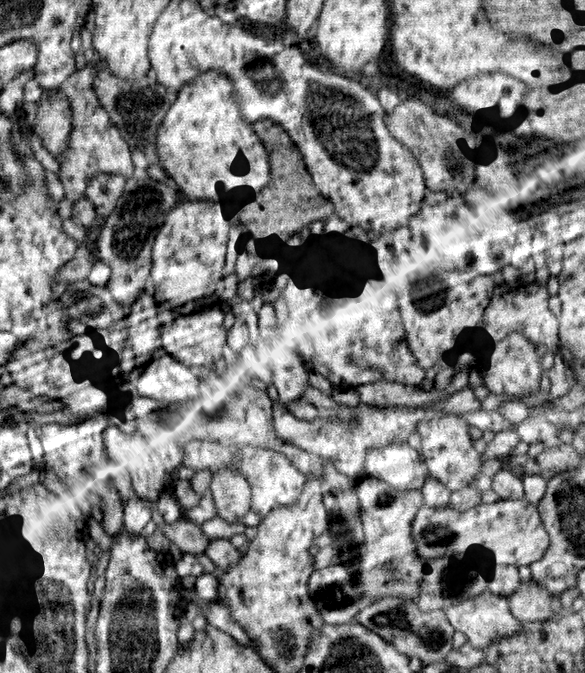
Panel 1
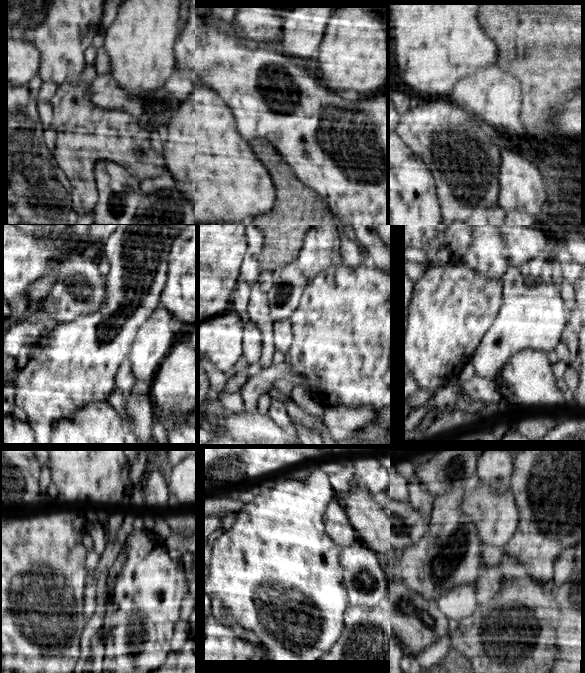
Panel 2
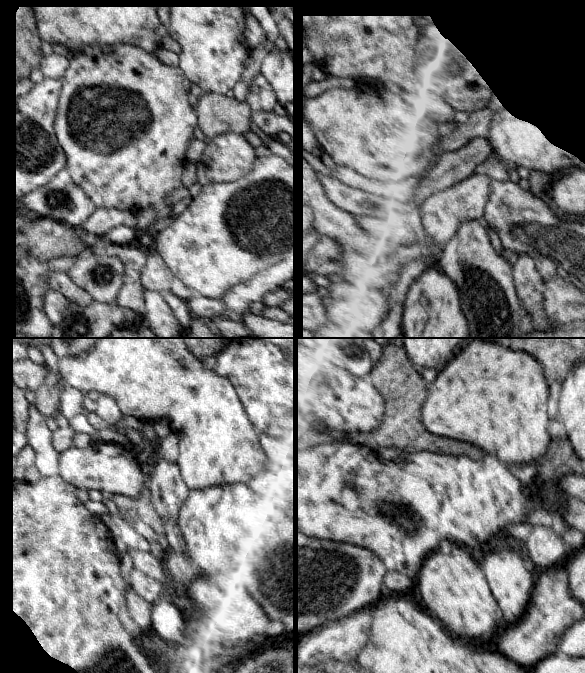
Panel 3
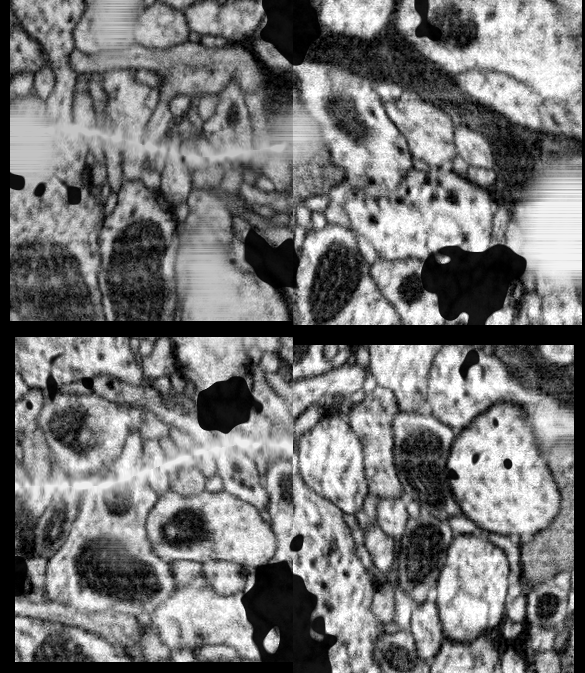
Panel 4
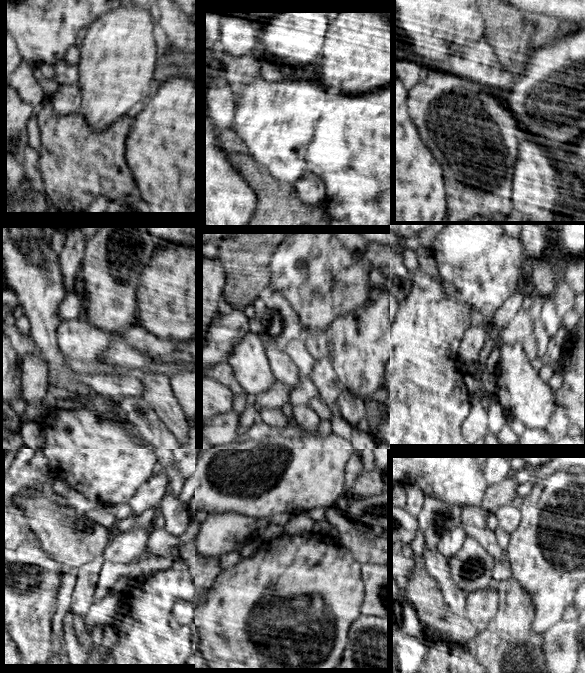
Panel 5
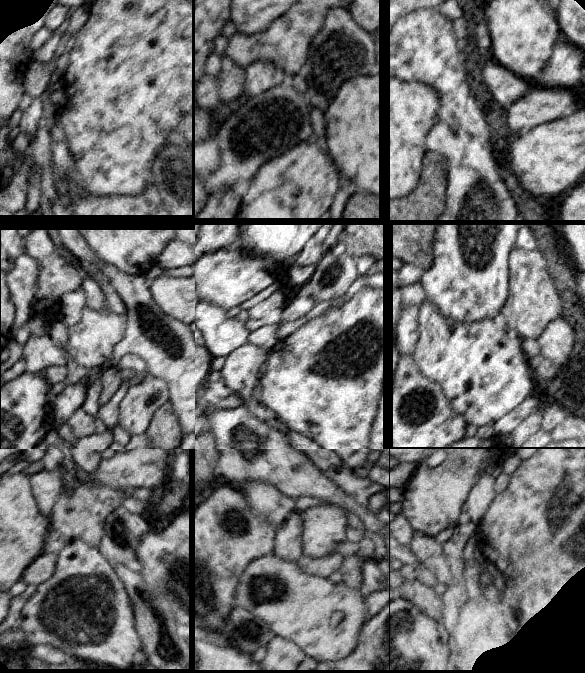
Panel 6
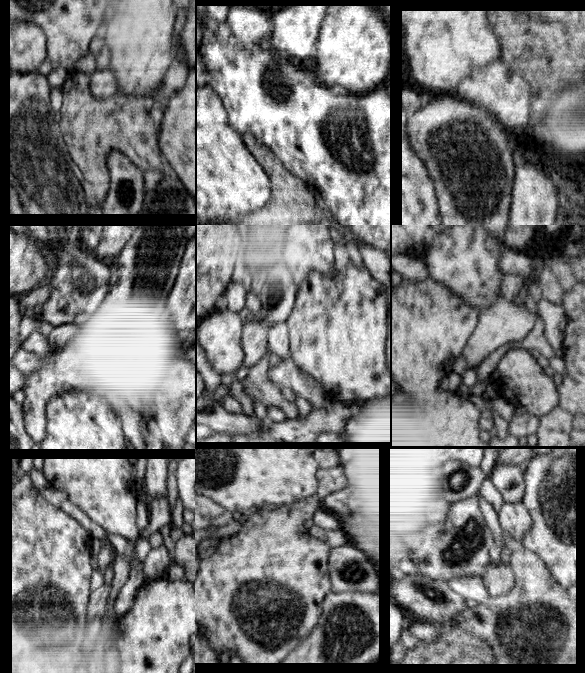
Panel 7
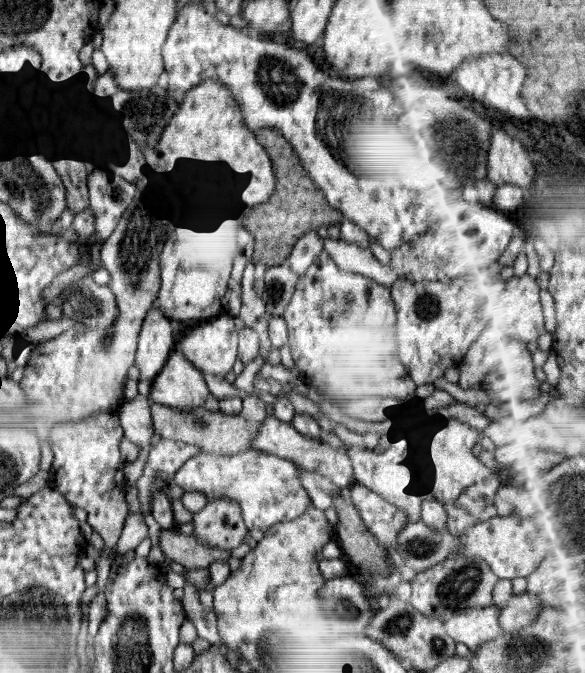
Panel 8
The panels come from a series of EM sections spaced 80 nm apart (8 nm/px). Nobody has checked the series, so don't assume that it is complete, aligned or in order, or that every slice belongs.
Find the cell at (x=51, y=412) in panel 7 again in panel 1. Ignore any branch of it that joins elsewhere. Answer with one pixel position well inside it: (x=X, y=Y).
(x=77, y=452)

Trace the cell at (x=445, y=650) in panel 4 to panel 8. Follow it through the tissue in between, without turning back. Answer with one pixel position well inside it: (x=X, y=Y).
(x=213, y=347)

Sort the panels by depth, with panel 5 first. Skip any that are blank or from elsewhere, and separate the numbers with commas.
5, 3, 7, 2, 8, 1, 6, 4

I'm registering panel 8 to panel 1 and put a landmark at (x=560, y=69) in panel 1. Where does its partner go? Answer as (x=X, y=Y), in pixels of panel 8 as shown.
(x=564, y=55)

